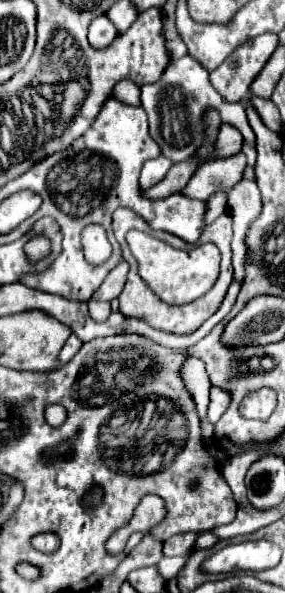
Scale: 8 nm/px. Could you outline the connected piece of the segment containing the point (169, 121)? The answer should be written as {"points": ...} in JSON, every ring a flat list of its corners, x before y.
{"points":[[188,55,178,61,170,61,168,67,164,69,162,77,156,83,142,85,140,91,142,91,140,93,142,109,146,111,148,123,150,123,150,137,160,145,162,155,166,159,170,159,172,163,186,161,200,145,200,141,202,141,200,117,202,117,202,111,208,107,214,107,220,111,222,123,230,123,236,129,240,129,240,133,244,135,244,153,248,157,248,165,256,163,256,137,254,137,252,127,248,125,244,105,224,101,220,97,220,93,212,87,210,79,208,79,208,71,198,61,192,61]]}

